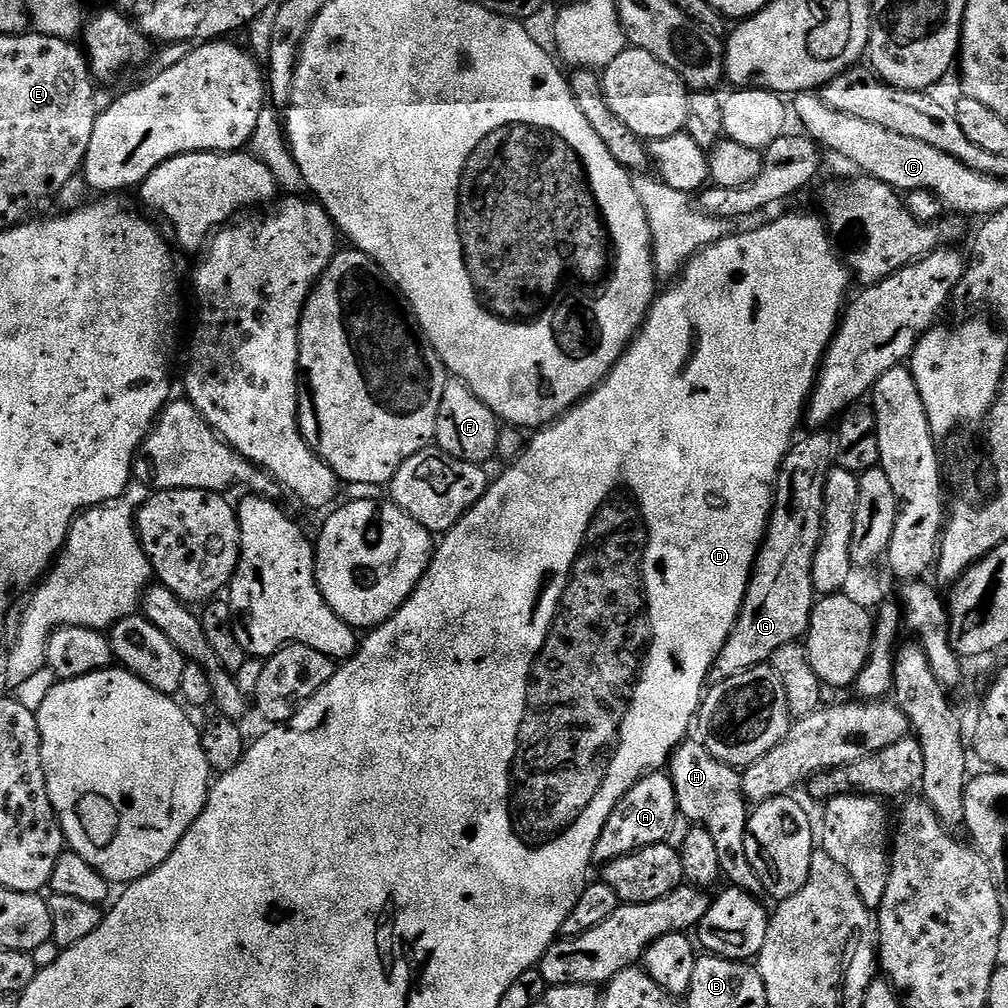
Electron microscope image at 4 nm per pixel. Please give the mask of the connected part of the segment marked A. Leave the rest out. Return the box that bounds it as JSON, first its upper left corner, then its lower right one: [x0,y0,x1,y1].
[593,770,677,866]

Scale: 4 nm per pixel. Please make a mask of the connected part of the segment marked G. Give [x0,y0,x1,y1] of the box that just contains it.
[708,430,834,684]

